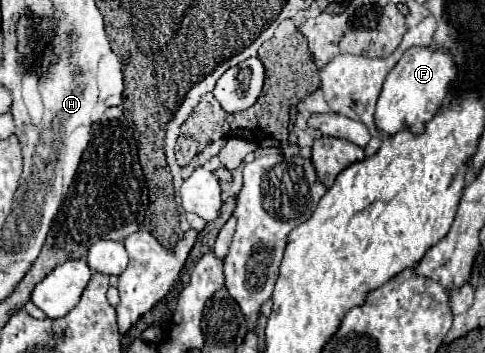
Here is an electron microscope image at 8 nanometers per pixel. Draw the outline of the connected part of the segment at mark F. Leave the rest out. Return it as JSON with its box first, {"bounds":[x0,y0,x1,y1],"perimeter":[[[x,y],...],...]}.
{"bounds":[375,47,457,135],"perimeter":[[[447,47],[407,49],[383,83],[383,91],[379,95],[375,111],[377,127],[387,135],[393,135],[403,127],[409,127],[413,133],[421,133],[423,123],[435,115],[441,101],[451,91],[455,77],[457,77],[457,65],[453,61],[453,53]]]}

